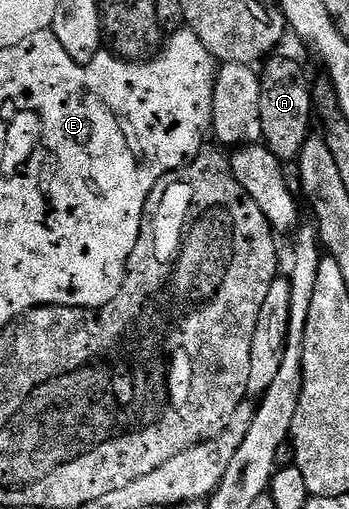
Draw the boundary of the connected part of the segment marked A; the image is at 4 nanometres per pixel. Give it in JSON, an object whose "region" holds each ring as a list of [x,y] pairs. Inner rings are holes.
{"region":[[[274,54],[261,65],[260,122],[262,140],[279,162],[297,161],[298,152],[307,136],[311,135],[310,116],[314,112],[314,97],[311,81],[306,81],[306,72],[294,60]]]}

